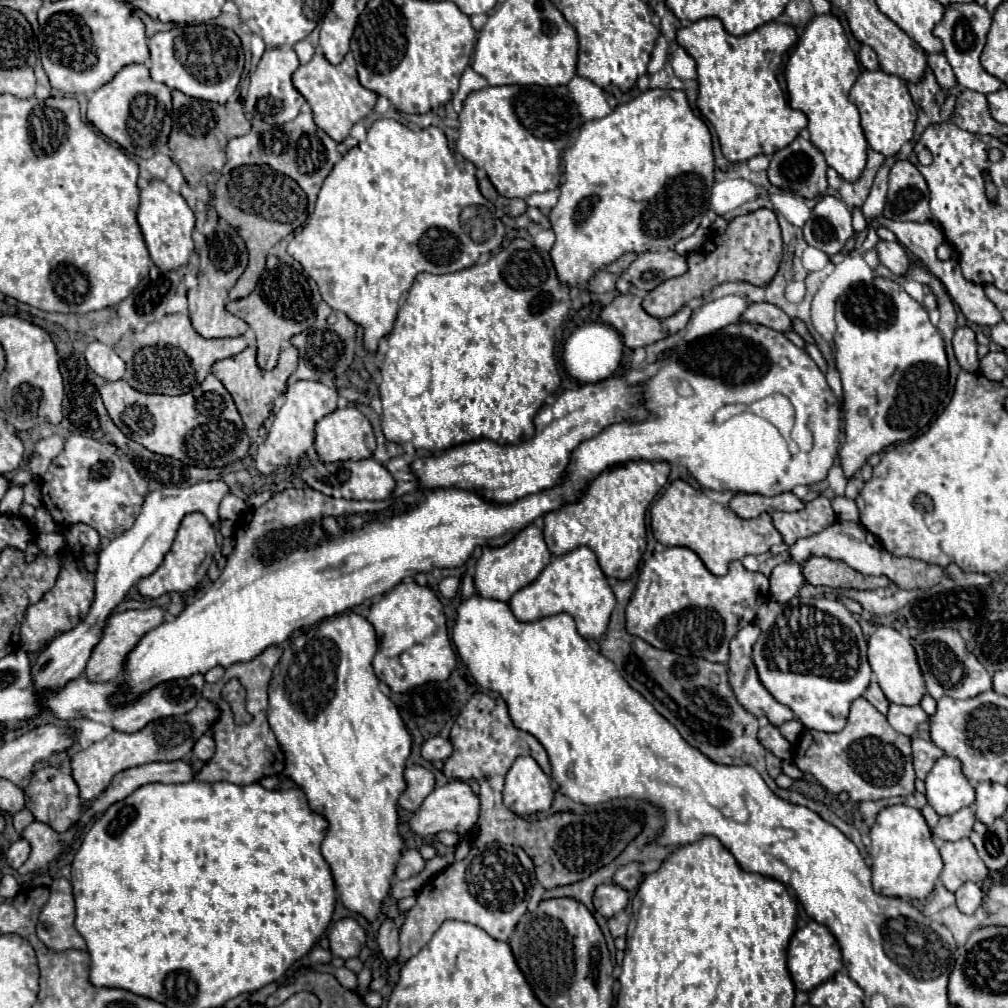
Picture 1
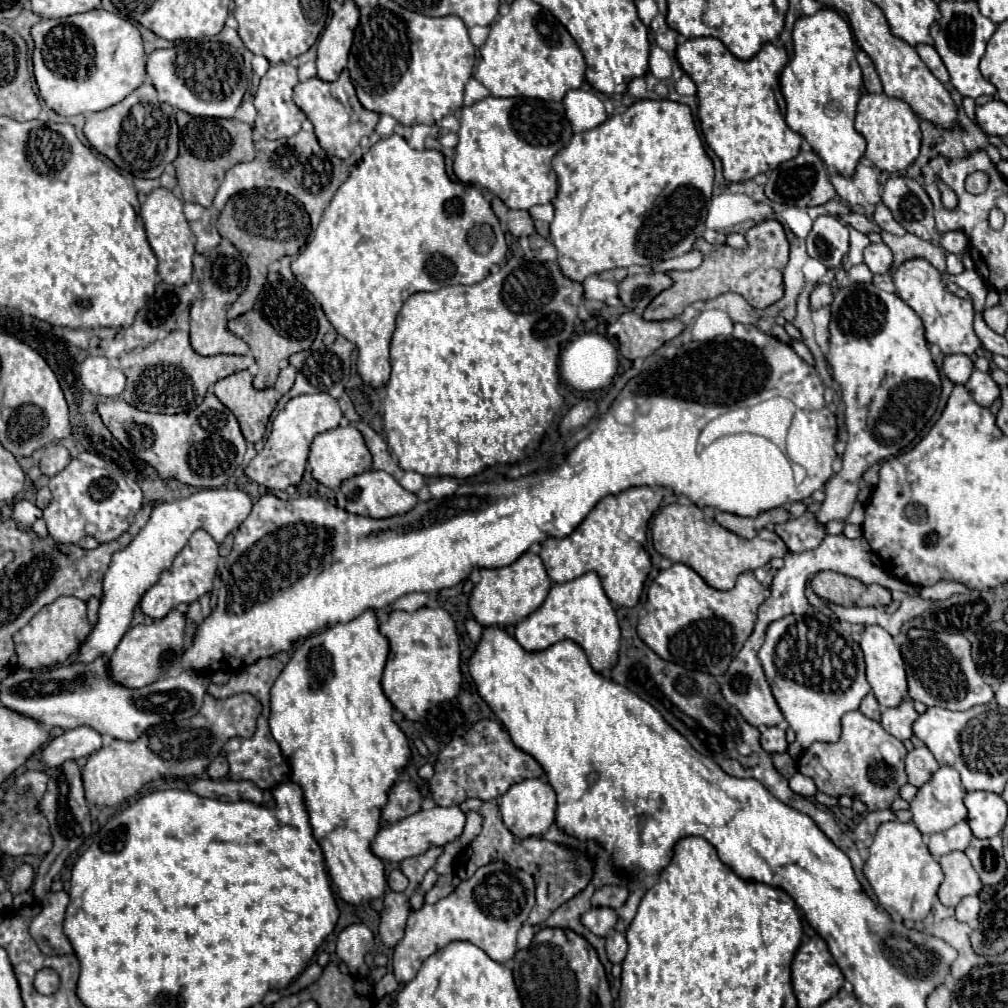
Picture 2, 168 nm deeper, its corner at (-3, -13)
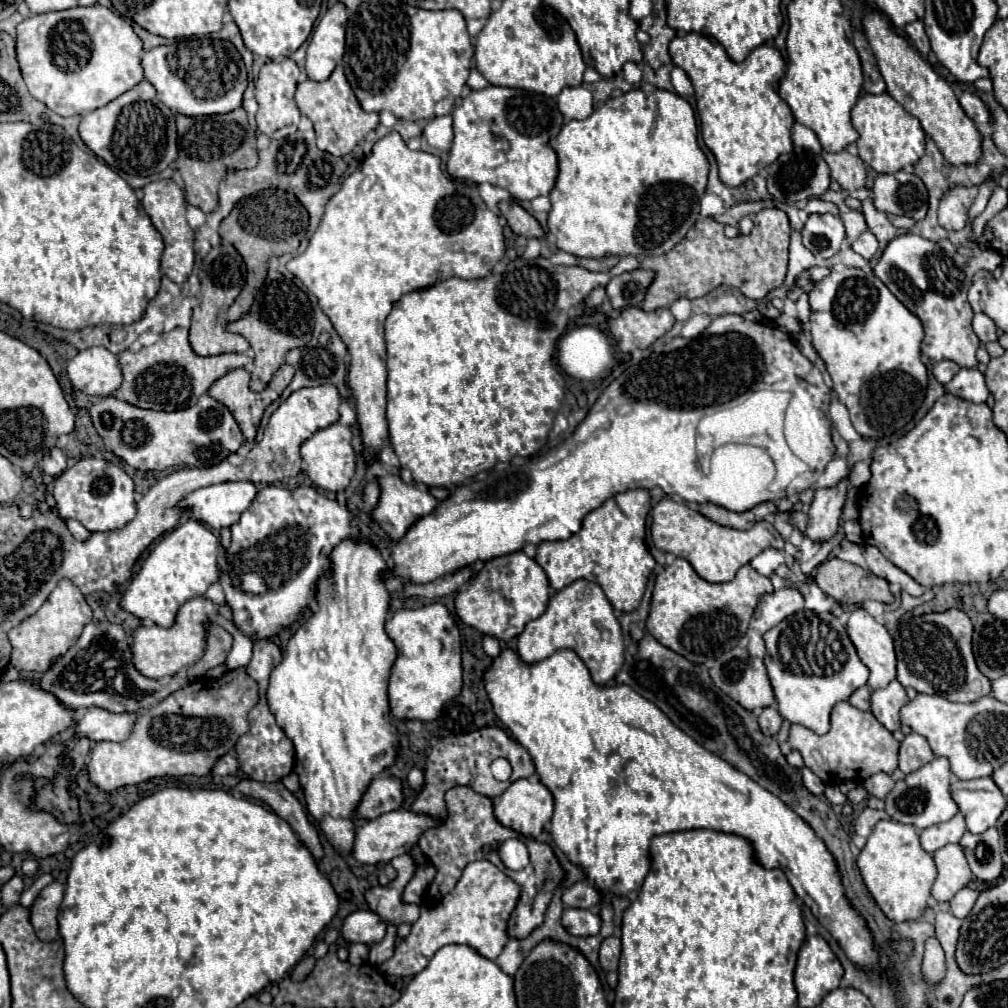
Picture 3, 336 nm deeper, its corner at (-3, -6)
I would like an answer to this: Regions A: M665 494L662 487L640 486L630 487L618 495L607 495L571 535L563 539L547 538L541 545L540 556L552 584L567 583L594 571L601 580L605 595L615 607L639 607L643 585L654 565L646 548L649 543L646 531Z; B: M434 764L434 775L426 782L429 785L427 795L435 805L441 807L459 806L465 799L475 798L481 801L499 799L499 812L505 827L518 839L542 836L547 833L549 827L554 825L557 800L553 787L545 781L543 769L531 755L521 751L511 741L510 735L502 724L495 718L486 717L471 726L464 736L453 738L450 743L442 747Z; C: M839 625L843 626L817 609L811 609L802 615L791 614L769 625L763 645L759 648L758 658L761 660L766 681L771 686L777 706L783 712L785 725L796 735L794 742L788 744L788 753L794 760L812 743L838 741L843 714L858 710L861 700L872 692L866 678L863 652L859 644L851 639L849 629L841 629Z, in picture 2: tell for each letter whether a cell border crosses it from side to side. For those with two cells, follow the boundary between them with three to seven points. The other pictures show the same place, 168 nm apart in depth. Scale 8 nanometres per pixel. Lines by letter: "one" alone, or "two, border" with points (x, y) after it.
A: one
B: two, border (544, 780), (534, 777), (523, 779), (514, 783), (498, 798)
C: one

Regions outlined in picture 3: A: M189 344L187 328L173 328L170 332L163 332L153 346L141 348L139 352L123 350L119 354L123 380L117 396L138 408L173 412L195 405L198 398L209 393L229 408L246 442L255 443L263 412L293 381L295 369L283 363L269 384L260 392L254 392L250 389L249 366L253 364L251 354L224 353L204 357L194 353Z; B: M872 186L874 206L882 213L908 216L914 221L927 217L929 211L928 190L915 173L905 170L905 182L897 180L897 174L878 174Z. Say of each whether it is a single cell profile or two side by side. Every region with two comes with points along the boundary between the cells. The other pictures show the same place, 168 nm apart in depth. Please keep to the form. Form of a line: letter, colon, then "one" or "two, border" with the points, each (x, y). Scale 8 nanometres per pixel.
A: two, border (248, 368), (242, 366), (231, 369), (222, 375), (208, 389), (208, 392)
B: one

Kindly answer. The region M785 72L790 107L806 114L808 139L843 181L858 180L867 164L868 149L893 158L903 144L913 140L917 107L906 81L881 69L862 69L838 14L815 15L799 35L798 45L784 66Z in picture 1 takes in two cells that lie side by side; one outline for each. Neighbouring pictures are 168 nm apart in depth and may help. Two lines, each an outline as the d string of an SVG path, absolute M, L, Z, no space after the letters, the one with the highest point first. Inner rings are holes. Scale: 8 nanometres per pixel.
M838 14L815 15L787 60L785 88L791 108L802 110L808 117L810 142L822 152L826 165L834 168L843 181L854 183L864 171L869 149L858 108L850 101L850 89L862 71L857 55L852 52Z
M862 69L850 89L849 98L858 108L869 149L880 152L885 158L893 158L898 155L903 144L913 140L917 107L910 97L906 81L899 76L887 74L881 69Z

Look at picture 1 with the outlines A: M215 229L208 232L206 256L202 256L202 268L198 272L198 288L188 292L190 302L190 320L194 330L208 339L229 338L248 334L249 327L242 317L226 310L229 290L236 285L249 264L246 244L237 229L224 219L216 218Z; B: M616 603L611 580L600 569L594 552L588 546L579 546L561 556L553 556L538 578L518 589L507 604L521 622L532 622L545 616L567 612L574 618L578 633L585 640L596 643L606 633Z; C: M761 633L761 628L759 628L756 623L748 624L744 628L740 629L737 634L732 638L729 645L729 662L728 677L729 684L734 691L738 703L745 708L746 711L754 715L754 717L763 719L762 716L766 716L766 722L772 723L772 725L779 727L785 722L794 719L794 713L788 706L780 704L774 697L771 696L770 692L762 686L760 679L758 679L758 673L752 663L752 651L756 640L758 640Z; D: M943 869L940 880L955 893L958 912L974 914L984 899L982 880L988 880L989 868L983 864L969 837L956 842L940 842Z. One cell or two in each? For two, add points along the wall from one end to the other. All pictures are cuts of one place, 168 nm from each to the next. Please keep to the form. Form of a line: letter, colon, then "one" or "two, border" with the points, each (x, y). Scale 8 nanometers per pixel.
A: one
B: one
C: one
D: two, border (981, 884), (971, 880), (965, 881), (954, 892)

